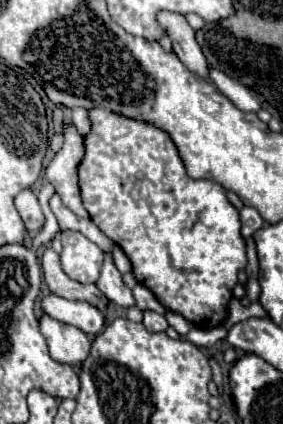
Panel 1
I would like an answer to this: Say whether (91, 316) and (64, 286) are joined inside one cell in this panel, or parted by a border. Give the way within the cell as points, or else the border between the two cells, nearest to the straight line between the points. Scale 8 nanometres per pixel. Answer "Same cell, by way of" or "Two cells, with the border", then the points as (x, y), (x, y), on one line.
Two cells, with the border (47, 293), (63, 297), (64, 299), (69, 299), (70, 301), (83, 300), (83, 302), (88, 302), (90, 303), (90, 305), (102, 309)

